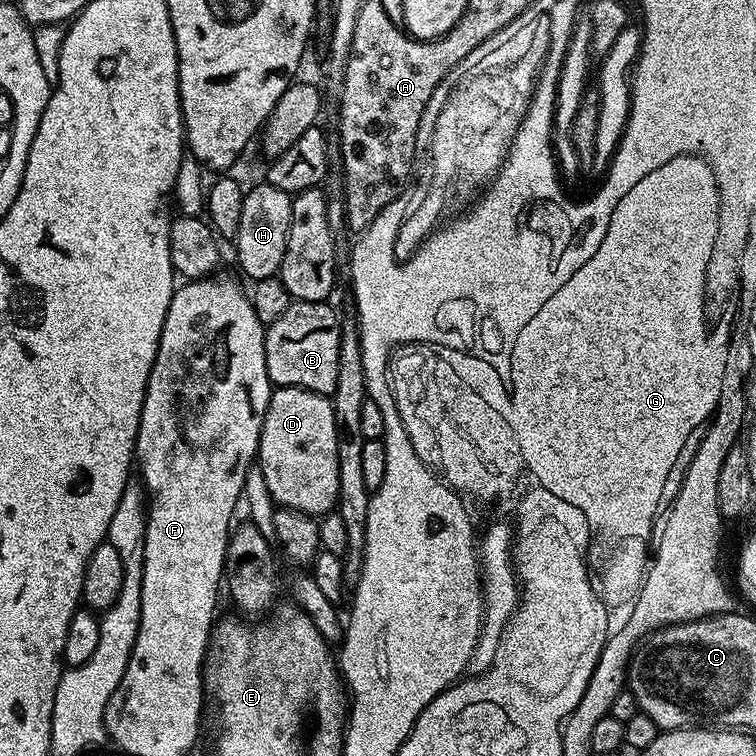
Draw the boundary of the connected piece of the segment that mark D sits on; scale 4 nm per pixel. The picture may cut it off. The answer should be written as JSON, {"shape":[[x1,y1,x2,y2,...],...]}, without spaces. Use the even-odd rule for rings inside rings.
{"shape":[[277,387,272,393,260,435,258,465,270,494,281,508,293,508,314,517,327,516,338,498,338,434,332,401,305,388]]}

